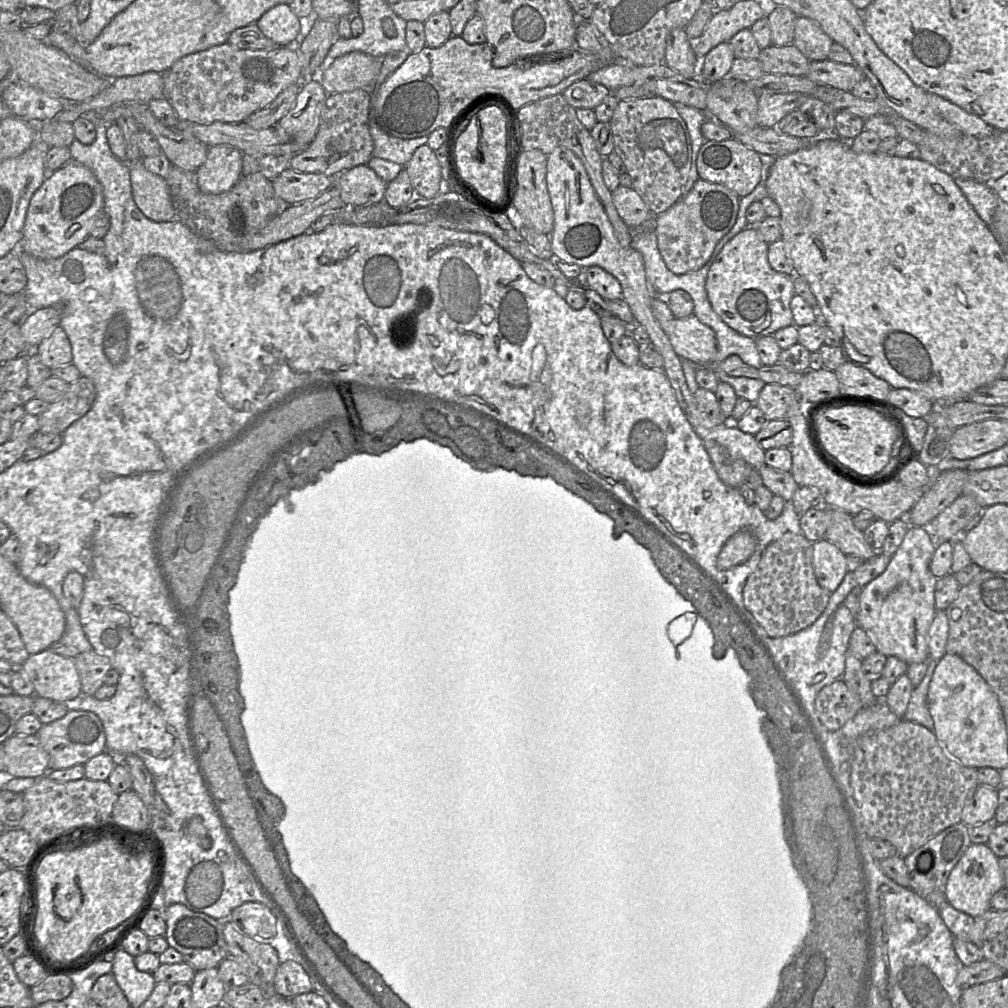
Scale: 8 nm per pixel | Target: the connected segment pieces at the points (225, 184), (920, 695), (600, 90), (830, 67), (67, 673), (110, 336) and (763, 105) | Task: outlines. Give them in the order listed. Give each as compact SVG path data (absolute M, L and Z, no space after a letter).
M230 145L208 148L202 165L195 171L201 192L219 194L232 188L241 177L243 153Z
M928 659L928 668L921 683L913 689L904 719L934 732L934 722L928 709L928 688L939 660Z
M587 78L579 80L567 87L562 95L575 109L594 109L611 93L604 85Z
M824 60L811 61L810 70L806 77L819 85L851 92L865 75L855 64L848 65Z
M46 649L29 655L18 668L34 686L36 696L54 702L71 702L82 695L74 660Z
M114 314L107 323L103 350L112 365L121 364L128 353L129 325L124 314Z
M802 93L760 95L758 97L758 127L774 128L791 112L798 110L807 95Z

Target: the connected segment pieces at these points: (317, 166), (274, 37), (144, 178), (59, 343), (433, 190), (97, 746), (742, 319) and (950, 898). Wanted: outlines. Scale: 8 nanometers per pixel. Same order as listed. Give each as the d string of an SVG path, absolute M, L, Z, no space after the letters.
M369 89L328 95L313 141L304 151L287 160L288 167L298 172L337 177L355 166L367 164L373 156L374 148L368 125L369 105Z
M278 4L266 11L256 22L261 32L278 46L293 46L300 30L300 19L289 4Z
M142 160L128 162L133 200L150 220L176 219L165 178L148 171Z
M56 326L34 349L41 363L52 370L72 363L69 339L60 326Z
M426 144L415 150L404 168L414 188L414 197L427 199L439 194L441 168L435 152Z
M69 710L65 716L49 724L42 724L36 733L42 747L49 754L49 770L84 765L88 760L106 751L106 736L102 721L93 712Z
M746 226L722 248L710 267L706 279L706 292L713 310L724 323L736 332L759 339L773 335L777 330L793 325L790 307L795 295L793 276L775 271L768 261L768 246L752 226Z
M971 844L950 872L944 888L947 902L956 910L973 918L989 911L991 898L1000 889L1005 888L1004 877L998 860L999 858L987 844Z

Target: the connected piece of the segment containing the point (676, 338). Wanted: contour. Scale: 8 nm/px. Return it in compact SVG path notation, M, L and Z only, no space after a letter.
M694 314L686 318L674 318L668 324L668 338L675 353L682 360L695 364L714 362L717 340L714 331Z

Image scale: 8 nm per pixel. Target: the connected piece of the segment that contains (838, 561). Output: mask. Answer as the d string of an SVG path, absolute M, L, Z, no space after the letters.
M825 538L813 542L812 565L818 584L830 593L838 588L848 572L846 555Z

